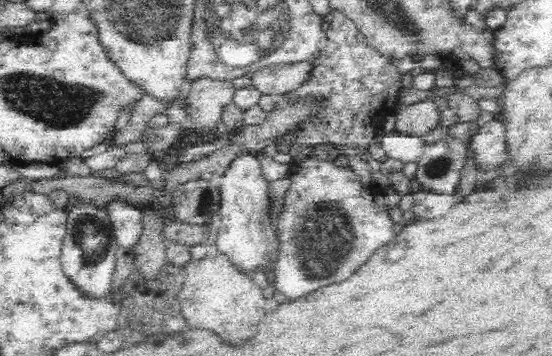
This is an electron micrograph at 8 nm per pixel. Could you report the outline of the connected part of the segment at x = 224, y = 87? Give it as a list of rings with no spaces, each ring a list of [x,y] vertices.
[[[199,77],[191,83],[186,115],[195,132],[207,135],[221,121],[223,107],[232,102],[236,93],[232,81],[219,81],[210,77]]]

